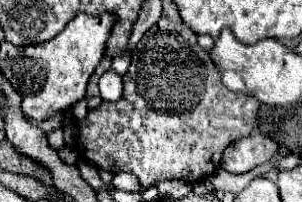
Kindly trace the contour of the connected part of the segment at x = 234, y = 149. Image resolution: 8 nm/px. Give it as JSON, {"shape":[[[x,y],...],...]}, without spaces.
{"shape":[[[260,132],[236,140],[222,154],[222,168],[230,174],[244,174],[268,162],[276,154],[276,142]]]}

